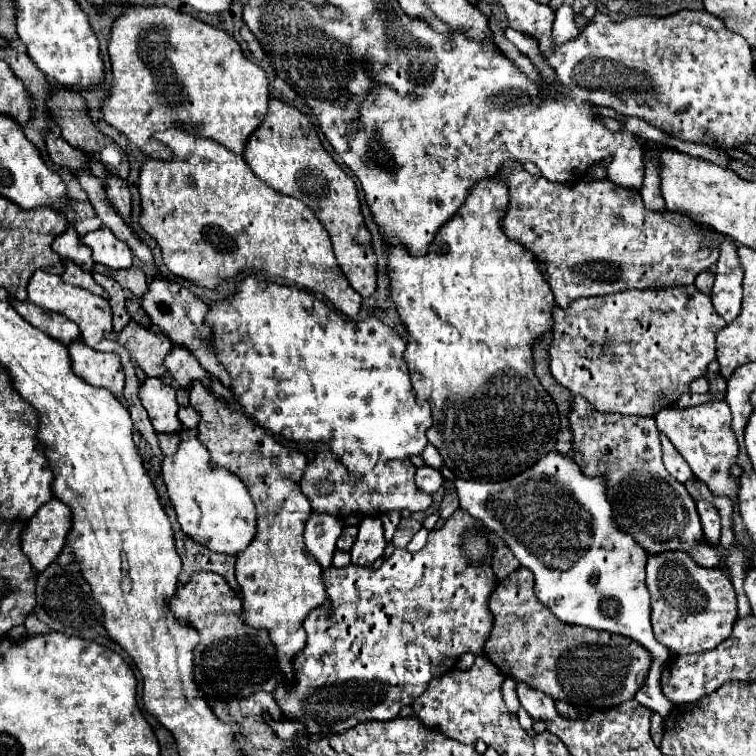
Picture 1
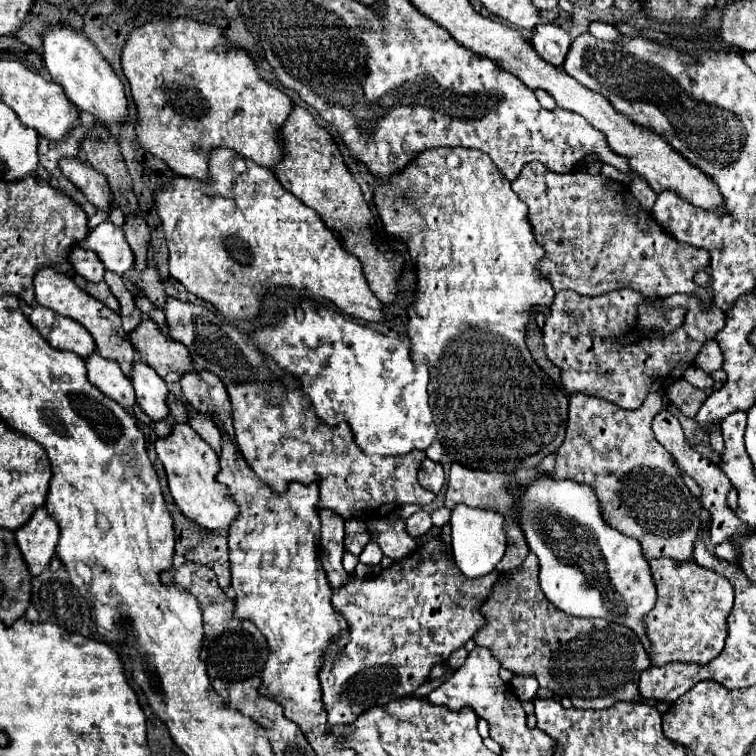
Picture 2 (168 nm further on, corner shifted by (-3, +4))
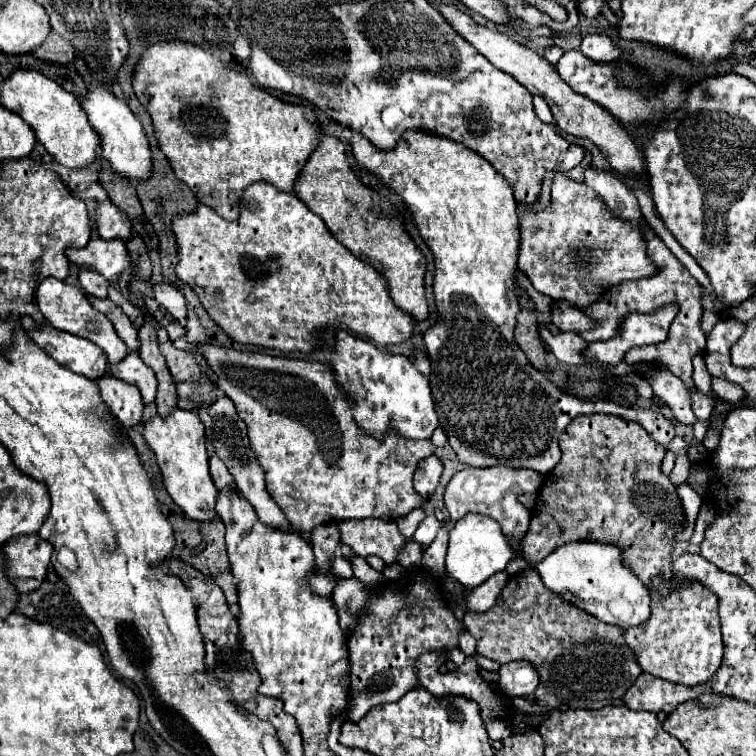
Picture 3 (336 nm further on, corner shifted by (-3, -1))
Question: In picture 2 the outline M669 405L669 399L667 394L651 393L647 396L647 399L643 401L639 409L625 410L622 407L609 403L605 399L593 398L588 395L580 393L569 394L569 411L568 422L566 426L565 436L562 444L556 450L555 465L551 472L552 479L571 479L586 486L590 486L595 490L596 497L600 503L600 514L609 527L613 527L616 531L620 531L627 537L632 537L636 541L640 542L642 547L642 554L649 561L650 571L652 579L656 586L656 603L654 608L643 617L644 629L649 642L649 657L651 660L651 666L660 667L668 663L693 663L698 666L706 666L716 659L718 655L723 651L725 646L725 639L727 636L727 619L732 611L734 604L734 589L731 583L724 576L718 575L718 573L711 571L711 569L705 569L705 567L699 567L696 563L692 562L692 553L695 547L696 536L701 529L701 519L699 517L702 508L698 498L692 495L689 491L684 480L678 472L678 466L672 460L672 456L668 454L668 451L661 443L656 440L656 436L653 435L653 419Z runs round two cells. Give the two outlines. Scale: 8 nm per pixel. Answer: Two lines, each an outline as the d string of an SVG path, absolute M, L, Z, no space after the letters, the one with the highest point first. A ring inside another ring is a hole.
M580 393L569 394L569 411L568 411L568 422L566 426L565 436L562 444L556 450L555 454L555 465L551 472L552 479L571 479L586 486L590 486L591 489L595 490L596 497L600 503L600 514L609 527L613 527L616 531L620 531L627 537L632 537L636 541L640 542L642 547L642 554L646 558L646 561L652 561L652 559L658 559L661 557L668 559L675 559L677 562L691 561L693 549L695 547L696 536L701 529L701 519L699 517L702 508L698 498L692 495L689 491L684 480L678 472L678 466L672 460L672 456L668 454L668 451L661 443L656 440L656 436L653 435L653 419L669 405L669 399L667 394L651 393L647 396L647 399L643 401L639 409L636 410L625 410L622 407L609 403L605 399L593 398L588 395Z
M658 558L649 561L656 586L654 608L643 617L651 666L693 663L706 666L723 651L727 619L734 604L734 589L724 576L692 561Z

